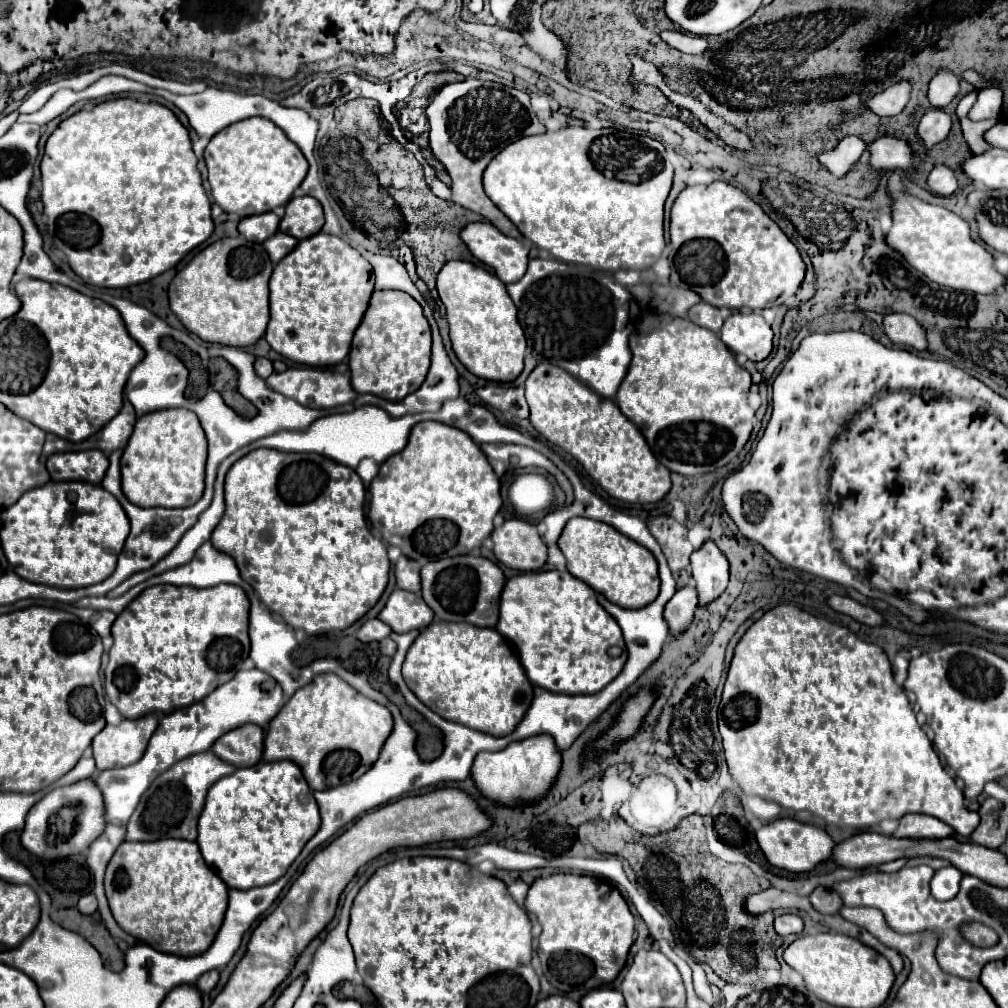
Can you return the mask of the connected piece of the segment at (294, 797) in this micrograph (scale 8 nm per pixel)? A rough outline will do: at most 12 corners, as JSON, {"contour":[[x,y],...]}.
{"contour":[[300,767],[210,787],[196,843],[230,889],[280,879],[318,827]]}

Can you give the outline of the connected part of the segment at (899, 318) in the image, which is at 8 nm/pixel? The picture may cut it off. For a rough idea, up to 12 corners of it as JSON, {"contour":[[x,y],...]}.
{"contour":[[888,313],[884,333],[896,345],[928,349],[926,329],[906,313]]}

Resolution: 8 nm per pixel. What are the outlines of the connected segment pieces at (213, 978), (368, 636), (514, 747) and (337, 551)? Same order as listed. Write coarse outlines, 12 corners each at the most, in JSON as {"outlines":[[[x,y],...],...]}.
{"outlines":[[[208,971],[198,981],[196,987],[208,993],[218,983],[220,971]],[[368,619],[358,631],[364,643],[386,639],[392,629],[380,619]],[[550,735],[478,753],[472,781],[502,807],[540,803],[562,769]],[[254,449],[212,545],[308,635],[378,603],[358,473]]]}

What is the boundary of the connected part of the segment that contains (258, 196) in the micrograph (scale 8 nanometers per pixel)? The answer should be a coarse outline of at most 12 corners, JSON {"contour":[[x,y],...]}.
{"contour":[[264,117],[222,129],[204,151],[214,201],[258,215],[308,173]]}

